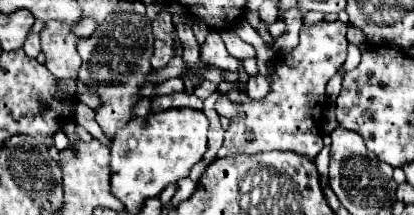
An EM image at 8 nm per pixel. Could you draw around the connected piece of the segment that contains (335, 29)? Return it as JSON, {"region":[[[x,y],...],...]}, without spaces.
{"region":[[[321,21],[313,27],[301,29],[301,41],[289,55],[277,55],[273,85],[267,97],[261,101],[247,99],[237,91],[229,91],[229,97],[245,107],[245,121],[231,123],[225,131],[225,141],[217,157],[233,157],[239,153],[261,153],[261,151],[297,151],[311,159],[323,149],[319,119],[325,107],[325,85],[339,71],[347,59],[347,25],[343,21]]]}

